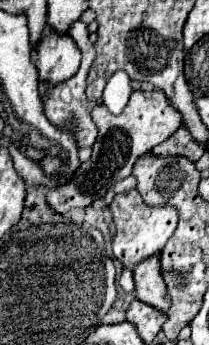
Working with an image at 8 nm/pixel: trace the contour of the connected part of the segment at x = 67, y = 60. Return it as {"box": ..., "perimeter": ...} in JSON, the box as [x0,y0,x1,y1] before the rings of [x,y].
{"box":[36,28,80,82],"perimeter":[[[50,28],[48,36],[42,36],[38,40],[36,68],[40,80],[62,82],[72,74],[76,74],[78,66],[80,66],[80,50],[72,40],[72,36],[56,34]]]}

